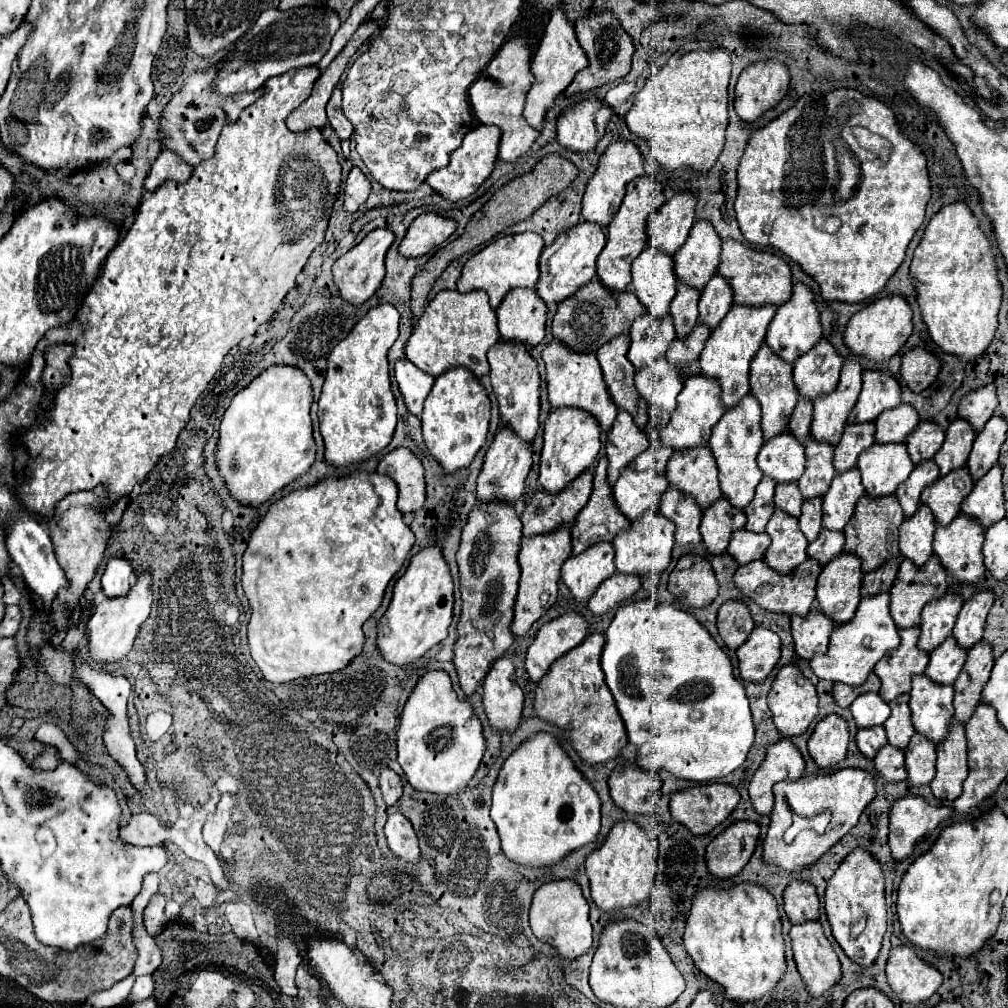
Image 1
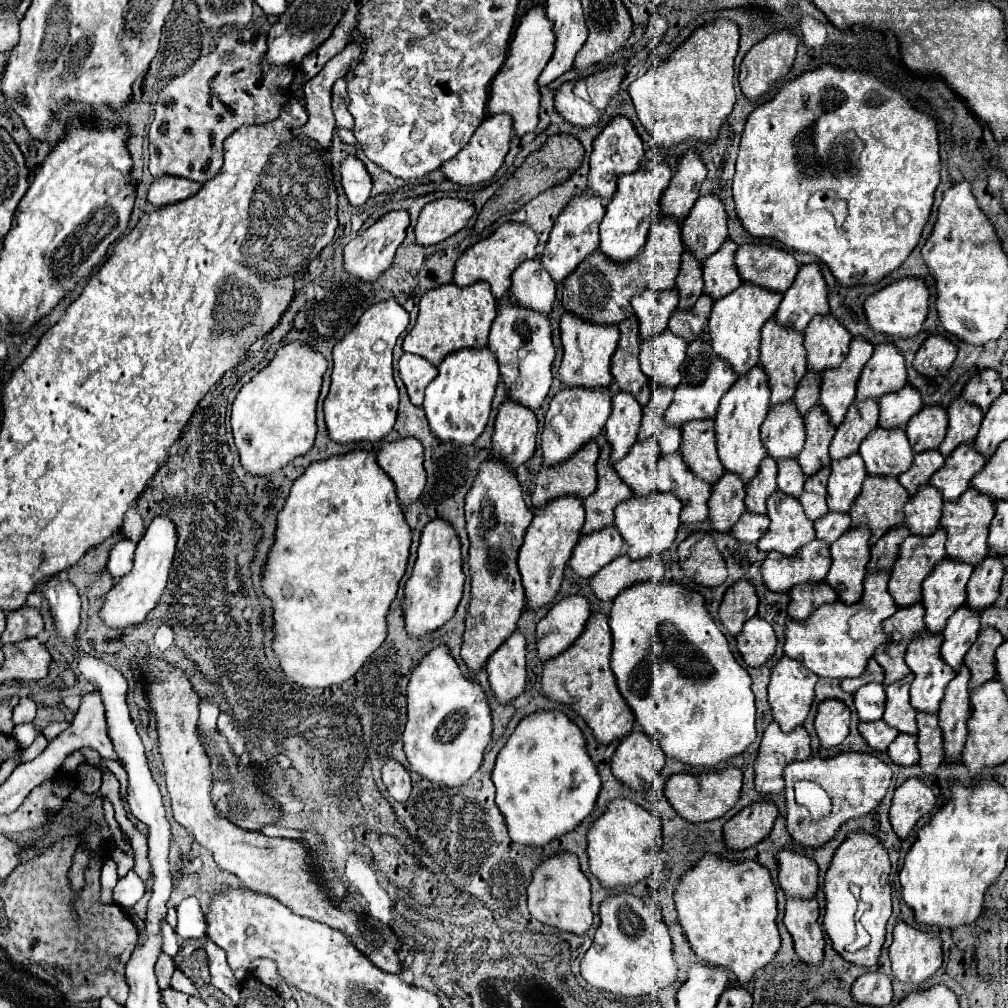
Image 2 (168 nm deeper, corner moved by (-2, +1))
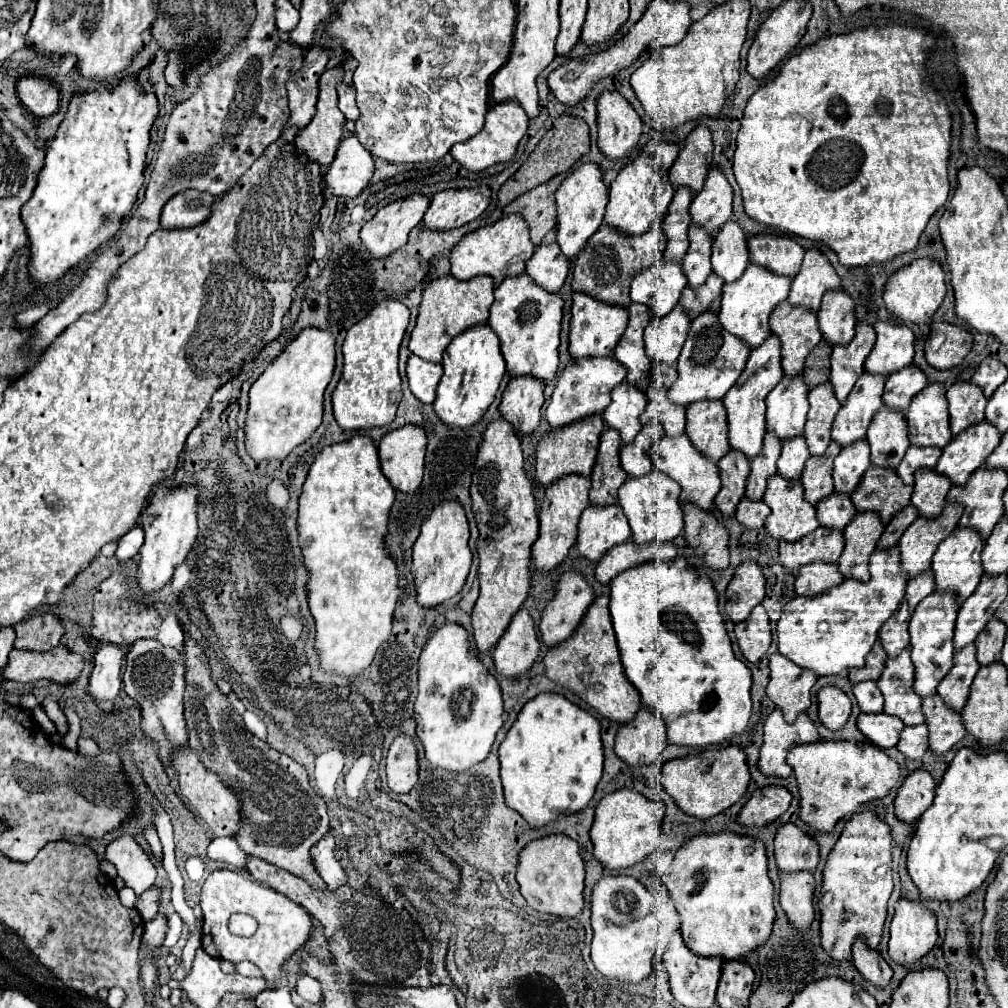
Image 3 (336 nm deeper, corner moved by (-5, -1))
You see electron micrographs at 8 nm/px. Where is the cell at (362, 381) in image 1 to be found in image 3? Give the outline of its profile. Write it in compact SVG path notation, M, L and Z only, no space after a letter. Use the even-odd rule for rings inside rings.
M382 300L358 324L354 324L344 340L344 370L338 386L332 392L334 418L342 430L362 430L388 426L400 404L400 374L398 348L410 322L410 310L398 300Z

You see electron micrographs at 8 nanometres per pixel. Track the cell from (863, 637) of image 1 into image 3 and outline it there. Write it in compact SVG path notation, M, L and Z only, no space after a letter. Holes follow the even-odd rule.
M898 546L890 550L876 550L870 560L870 582L854 582L854 580L844 580L842 584L830 588L824 594L812 596L812 598L792 598L778 620L778 650L786 658L790 658L794 664L798 664L804 670L812 670L816 676L830 676L830 674L840 674L850 668L862 668L868 652L872 650L880 626L898 610L904 588L906 588L906 574L900 570L900 560L898 560Z

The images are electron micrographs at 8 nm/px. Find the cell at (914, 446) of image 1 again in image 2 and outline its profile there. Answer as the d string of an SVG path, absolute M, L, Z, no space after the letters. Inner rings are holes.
M925 404L913 420L907 422L907 436L913 452L935 450L945 438L947 430L947 410L941 404Z

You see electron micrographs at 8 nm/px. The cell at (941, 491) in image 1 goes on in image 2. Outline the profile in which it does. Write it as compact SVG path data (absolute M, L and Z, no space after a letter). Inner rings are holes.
M967 442L967 444L959 444L951 456L945 458L943 468L939 468L929 484L939 488L943 492L945 500L957 500L967 488L971 478L985 466L985 458L975 452L975 444Z

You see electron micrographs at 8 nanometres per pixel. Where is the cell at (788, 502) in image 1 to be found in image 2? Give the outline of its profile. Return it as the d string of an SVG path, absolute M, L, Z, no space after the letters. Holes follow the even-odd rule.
M797 458L791 460L779 460L779 474L777 474L777 488L789 496L799 498L805 484L805 474L801 470L801 464Z

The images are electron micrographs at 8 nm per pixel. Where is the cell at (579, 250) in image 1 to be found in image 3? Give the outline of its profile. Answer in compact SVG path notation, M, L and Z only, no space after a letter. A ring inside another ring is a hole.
M584 164L576 168L556 190L556 204L558 204L558 246L562 254L572 260L576 258L582 248L586 246L588 238L600 228L604 220L604 210L608 204L608 190L602 182L602 172L596 164Z

